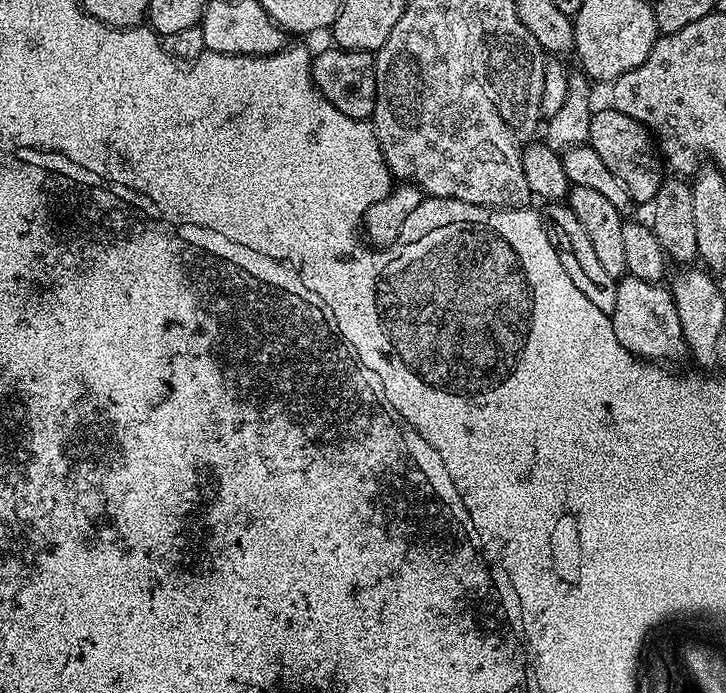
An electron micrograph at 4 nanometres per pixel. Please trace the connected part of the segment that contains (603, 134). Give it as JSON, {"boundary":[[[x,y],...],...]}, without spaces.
{"boundary":[[[605,106],[601,112],[600,109],[593,111],[588,144],[594,150],[594,154],[602,158],[606,170],[610,170],[610,174],[614,174],[614,178],[618,178],[618,182],[626,186],[630,198],[637,205],[651,205],[660,189],[661,161],[658,159],[658,145],[642,122],[630,118],[630,114],[622,114],[617,108]]]}

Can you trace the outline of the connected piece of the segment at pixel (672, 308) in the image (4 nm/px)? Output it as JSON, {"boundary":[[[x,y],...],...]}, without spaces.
{"boundary":[[[625,274],[617,279],[616,290],[618,299],[614,302],[610,319],[614,334],[625,350],[661,366],[676,366],[683,356],[689,355],[688,344],[682,334],[682,322],[678,322],[678,306],[667,287]]]}

